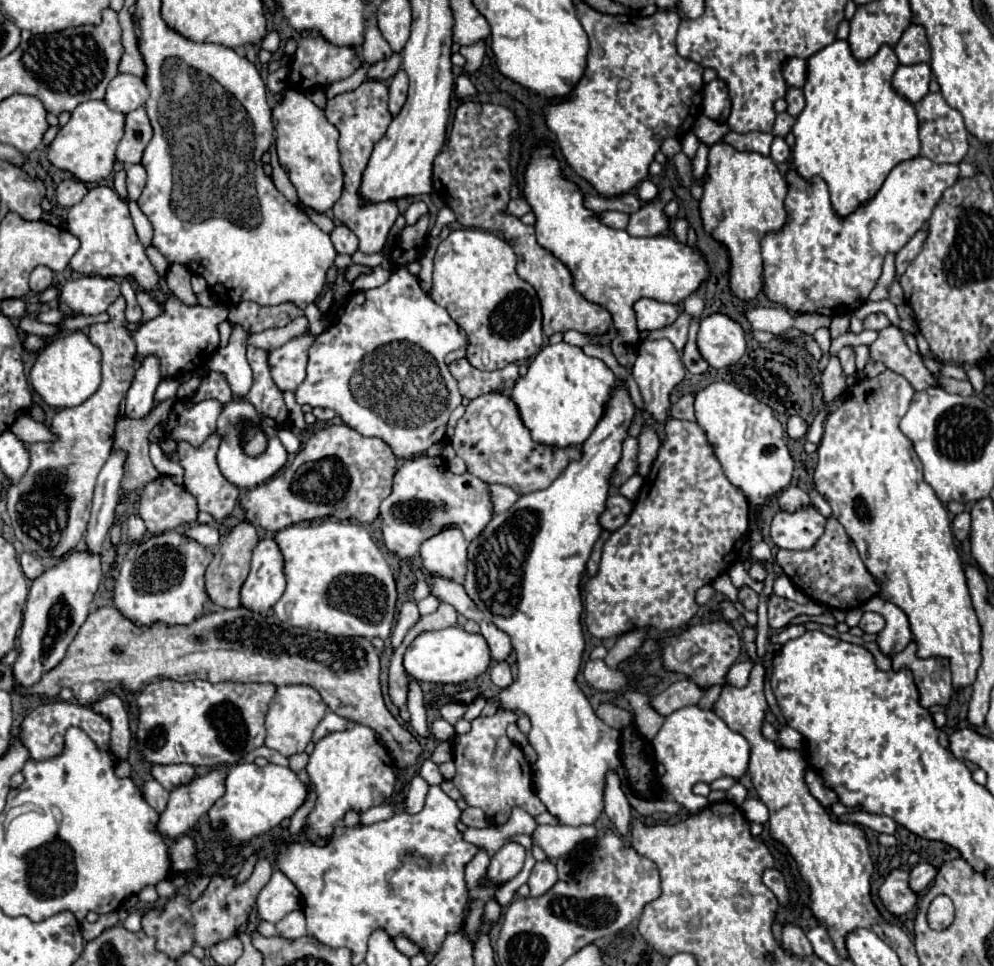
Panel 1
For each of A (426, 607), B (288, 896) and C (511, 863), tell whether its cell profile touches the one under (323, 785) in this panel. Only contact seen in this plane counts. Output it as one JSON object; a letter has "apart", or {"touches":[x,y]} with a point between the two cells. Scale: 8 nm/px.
{"A":"apart","B":"apart","C":"apart"}

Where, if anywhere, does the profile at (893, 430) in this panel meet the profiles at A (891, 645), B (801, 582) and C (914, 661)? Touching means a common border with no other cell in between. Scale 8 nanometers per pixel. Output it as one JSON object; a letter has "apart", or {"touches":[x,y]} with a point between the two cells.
{"A":{"touches":[902,611]},"B":{"touches":[858,553]},"C":{"touches":[936,656]}}

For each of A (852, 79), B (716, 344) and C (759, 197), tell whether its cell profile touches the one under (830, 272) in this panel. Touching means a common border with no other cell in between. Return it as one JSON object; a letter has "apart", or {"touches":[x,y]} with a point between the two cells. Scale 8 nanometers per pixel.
{"A":{"touches":[862,202]},"B":"apart","C":{"touches":[773,230]}}

